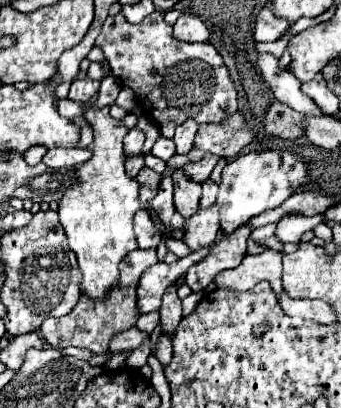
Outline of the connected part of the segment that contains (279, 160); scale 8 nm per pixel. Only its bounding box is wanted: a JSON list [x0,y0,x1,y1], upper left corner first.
[217,151,307,233]

